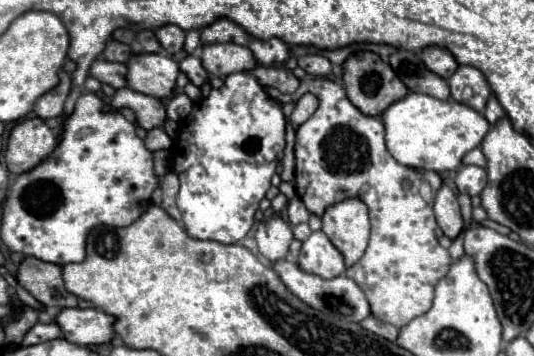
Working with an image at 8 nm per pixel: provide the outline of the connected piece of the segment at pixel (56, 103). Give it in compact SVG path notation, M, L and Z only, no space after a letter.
M59 71L59 85L37 99L37 103L33 107L35 115L41 119L61 117L63 115L63 103L69 95L69 87L71 87L71 77L65 71Z

